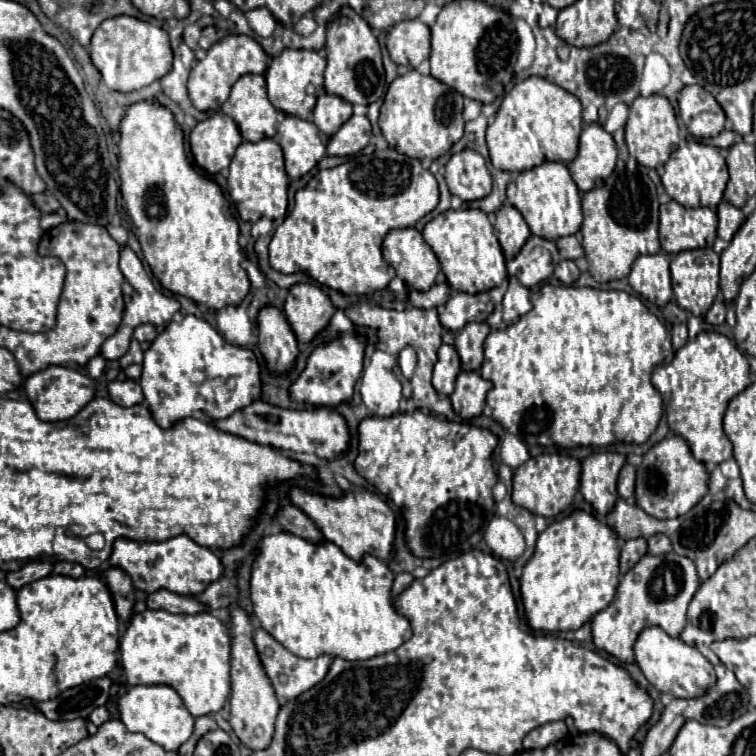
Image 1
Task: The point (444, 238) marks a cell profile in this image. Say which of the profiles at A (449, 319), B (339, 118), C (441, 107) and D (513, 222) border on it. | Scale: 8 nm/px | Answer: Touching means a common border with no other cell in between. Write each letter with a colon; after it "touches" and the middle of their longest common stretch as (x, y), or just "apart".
A: touches (480, 292)
B: apart
C: apart
D: touches (498, 239)

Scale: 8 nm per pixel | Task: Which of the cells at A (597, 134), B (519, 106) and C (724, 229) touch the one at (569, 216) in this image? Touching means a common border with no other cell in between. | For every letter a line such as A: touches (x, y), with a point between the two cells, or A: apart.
A: touches (573, 179)
B: touches (541, 163)
C: apart

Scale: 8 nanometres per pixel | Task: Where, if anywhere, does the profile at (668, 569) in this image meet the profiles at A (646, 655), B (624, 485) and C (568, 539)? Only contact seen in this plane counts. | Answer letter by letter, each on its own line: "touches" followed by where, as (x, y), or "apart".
A: touches (646, 627)
B: apart
C: touches (609, 603)

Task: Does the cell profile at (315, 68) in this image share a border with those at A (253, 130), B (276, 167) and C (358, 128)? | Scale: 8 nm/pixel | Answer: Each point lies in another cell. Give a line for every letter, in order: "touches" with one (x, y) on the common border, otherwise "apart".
A: touches (269, 96)
B: apart
C: apart

